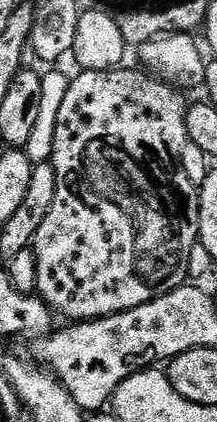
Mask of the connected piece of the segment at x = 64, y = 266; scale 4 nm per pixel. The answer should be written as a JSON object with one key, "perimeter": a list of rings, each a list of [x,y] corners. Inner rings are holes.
{"perimeter":[[[129,66],[113,68],[110,72],[78,71],[69,81],[67,98],[63,98],[63,106],[59,106],[59,118],[55,124],[55,146],[51,161],[55,170],[55,202],[51,202],[51,210],[47,210],[47,218],[43,218],[43,226],[35,234],[31,249],[37,267],[36,295],[40,296],[58,317],[66,316],[69,322],[86,320],[102,320],[105,316],[114,316],[117,312],[126,312],[135,306],[143,306],[171,290],[180,288],[190,279],[189,263],[191,250],[199,242],[200,234],[200,191],[198,185],[183,174],[181,155],[183,146],[189,143],[187,134],[187,100],[172,85],[157,79],[145,70],[132,72]]]}

